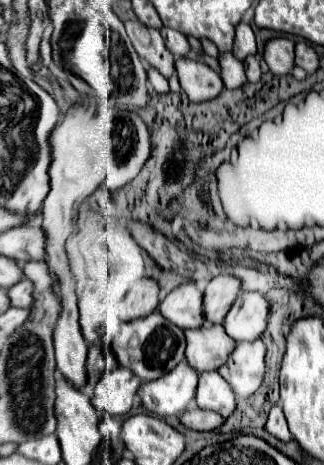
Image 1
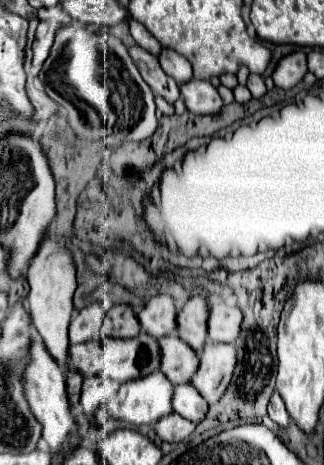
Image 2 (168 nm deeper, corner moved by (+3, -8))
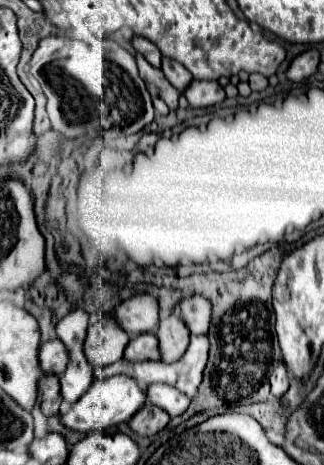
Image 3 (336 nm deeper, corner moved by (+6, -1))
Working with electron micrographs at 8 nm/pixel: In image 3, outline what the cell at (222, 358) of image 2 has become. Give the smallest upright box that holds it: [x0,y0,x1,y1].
[107,335,209,397]

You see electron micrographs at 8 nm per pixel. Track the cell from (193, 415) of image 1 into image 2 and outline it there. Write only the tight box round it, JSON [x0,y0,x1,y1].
[154,414,196,442]

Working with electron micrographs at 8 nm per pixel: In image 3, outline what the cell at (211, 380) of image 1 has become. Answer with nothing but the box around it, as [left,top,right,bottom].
[147,383,191,417]

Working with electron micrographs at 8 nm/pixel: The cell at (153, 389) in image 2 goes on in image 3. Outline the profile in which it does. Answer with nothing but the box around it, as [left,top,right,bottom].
[61,375,147,431]

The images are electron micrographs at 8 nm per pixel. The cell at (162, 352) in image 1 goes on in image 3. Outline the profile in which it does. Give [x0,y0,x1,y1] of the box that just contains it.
[41,341,69,375]

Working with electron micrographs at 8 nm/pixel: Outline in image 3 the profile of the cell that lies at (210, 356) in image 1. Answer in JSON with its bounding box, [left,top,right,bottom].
[125,333,161,361]

